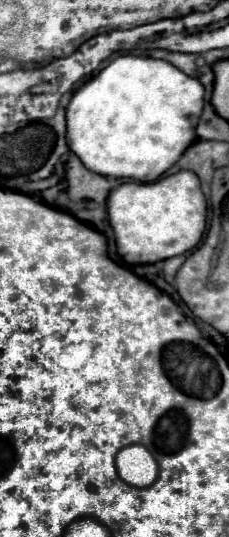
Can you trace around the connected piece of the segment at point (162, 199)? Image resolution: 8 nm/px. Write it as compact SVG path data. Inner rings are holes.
M182 170L152 184L124 182L108 196L108 220L126 264L154 264L192 250L206 228L206 198L194 172Z

